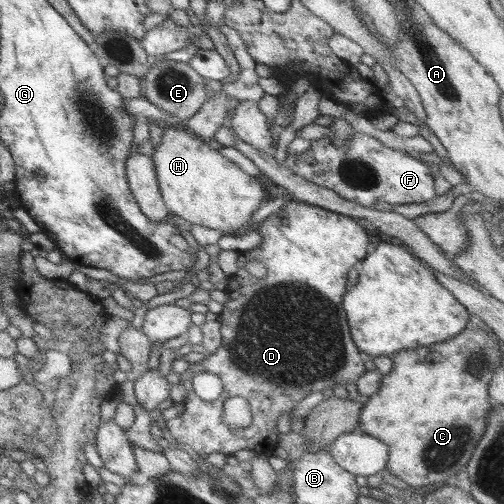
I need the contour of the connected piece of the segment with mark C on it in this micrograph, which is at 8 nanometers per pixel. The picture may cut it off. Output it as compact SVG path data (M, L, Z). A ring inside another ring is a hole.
M477 326L467 327L460 334L449 338L448 340L442 340L442 343L432 345L432 347L419 347L418 349L402 350L397 354L393 354L390 358L394 362L394 367L392 371L387 375L382 377L382 382L378 392L374 396L368 396L367 401L363 403L359 414L359 426L362 432L381 440L389 450L388 462L386 463L386 470L390 474L394 474L396 478L400 478L408 484L410 490L419 492L423 486L428 486L428 484L434 484L434 482L446 482L448 478L456 475L460 470L465 470L465 466L468 464L470 457L472 456L474 447L477 442L482 438L482 433L486 428L486 417L488 416L488 411L492 408L489 403L489 380L491 379L493 370L496 365L501 364L501 351L496 340L492 339L481 328ZM428 348L432 352L438 354L438 362L428 362Z

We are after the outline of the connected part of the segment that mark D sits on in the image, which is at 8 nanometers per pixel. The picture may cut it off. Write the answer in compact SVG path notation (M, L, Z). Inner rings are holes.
M291 201L280 211L271 214L256 225L262 235L262 242L252 250L239 252L236 262L237 271L228 277L225 288L228 300L218 313L221 324L222 346L211 355L188 367L181 373L180 383L188 394L183 400L180 415L164 422L164 435L178 444L192 448L199 455L207 456L212 452L234 455L238 450L254 450L259 455L268 454L274 446L278 417L291 414L301 400L312 392L323 392L335 386L347 386L367 371L360 350L354 345L349 333L349 324L343 309L343 296L348 289L348 271L360 264L366 256L368 234L354 221L353 217L331 212L321 207ZM248 260L259 260L266 269L262 278L248 274ZM200 371L215 374L223 382L222 394L212 402L202 401L192 390L193 374ZM233 396L245 398L251 406L252 424L233 431L223 423L224 401Z

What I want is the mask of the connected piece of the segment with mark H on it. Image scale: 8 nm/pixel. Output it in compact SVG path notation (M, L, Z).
M162 126L161 143L155 147L152 158L154 161L158 190L166 208L176 216L188 220L210 230L218 230L223 235L238 236L244 234L246 228L253 224L253 214L261 208L260 203L267 197L267 190L262 179L255 178L244 172L238 165L220 155L217 149L208 146L208 141L198 139L184 127L172 128Z

